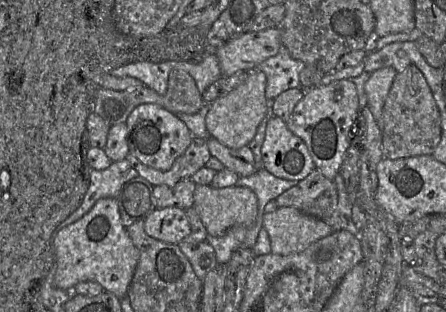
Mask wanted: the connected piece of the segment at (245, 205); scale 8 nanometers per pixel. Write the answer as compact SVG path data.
M196 185L193 207L207 233L220 237L233 227L252 225L258 214L258 199L249 188L239 185L216 189Z

